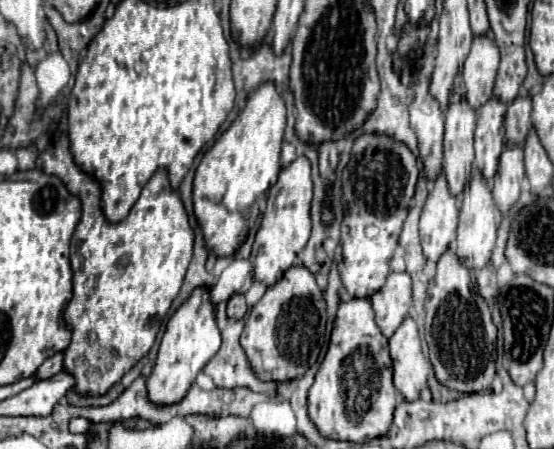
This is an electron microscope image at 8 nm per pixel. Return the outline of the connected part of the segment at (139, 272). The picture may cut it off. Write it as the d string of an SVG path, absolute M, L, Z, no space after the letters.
M56 132L52 144L38 156L38 166L50 176L58 176L68 186L70 194L78 196L82 202L82 218L70 242L74 296L64 310L64 324L72 332L70 346L64 350L64 372L74 376L74 390L78 394L102 396L108 392L108 388L120 382L120 378L154 346L160 324L168 314L172 300L178 296L186 268L192 260L194 234L188 224L184 204L178 192L170 188L164 170L158 170L144 186L138 202L132 206L132 218L110 224L106 222L100 208L100 184L74 164L66 134Z

